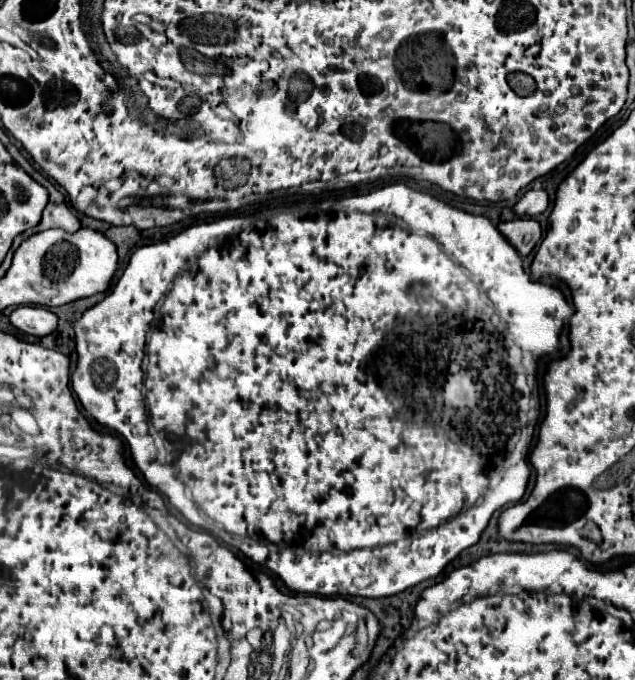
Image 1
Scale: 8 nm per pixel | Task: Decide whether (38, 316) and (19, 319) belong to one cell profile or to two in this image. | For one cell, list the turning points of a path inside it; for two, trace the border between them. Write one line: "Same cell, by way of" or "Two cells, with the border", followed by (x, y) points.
Same cell, by way of (28, 315)

